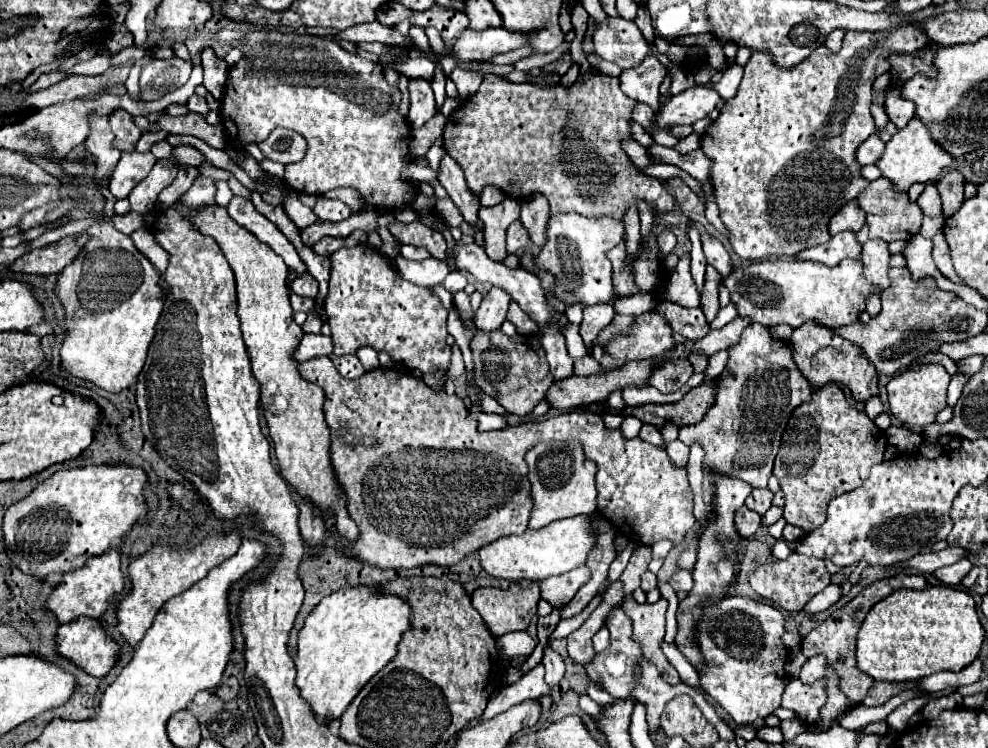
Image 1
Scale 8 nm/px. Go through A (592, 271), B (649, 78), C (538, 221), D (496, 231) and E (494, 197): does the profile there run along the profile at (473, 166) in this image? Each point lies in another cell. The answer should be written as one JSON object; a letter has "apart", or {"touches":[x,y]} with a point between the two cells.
{"A":{"touches":[587,216]},"B":{"touches":[624,92]},"C":{"touches":[542,196]},"D":{"touches":[512,198]},"E":{"touches":[494,186]}}

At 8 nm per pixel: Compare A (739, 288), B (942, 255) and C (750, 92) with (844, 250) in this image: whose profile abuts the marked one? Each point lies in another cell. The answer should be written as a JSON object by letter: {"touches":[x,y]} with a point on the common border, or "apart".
{"A":{"touches":[827,264]},"B":"apart","C":{"touches":[814,246]}}

